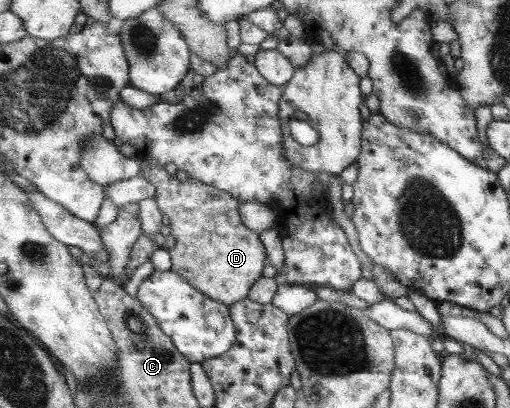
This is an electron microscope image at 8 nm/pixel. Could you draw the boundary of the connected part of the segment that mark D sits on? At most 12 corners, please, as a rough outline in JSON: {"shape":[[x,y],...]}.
{"shape":[[143,159],[174,272],[232,306],[266,249],[241,201]]}

